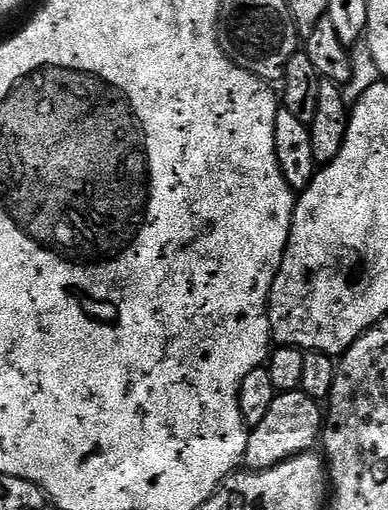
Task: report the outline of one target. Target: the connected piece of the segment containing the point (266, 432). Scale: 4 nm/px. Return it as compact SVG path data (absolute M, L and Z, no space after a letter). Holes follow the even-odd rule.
M279 392L274 397L260 426L249 429L250 437L246 447L245 467L252 472L263 472L278 464L315 451L324 427L324 412L319 401L308 398L303 392ZM315 444L315 445L314 445Z

